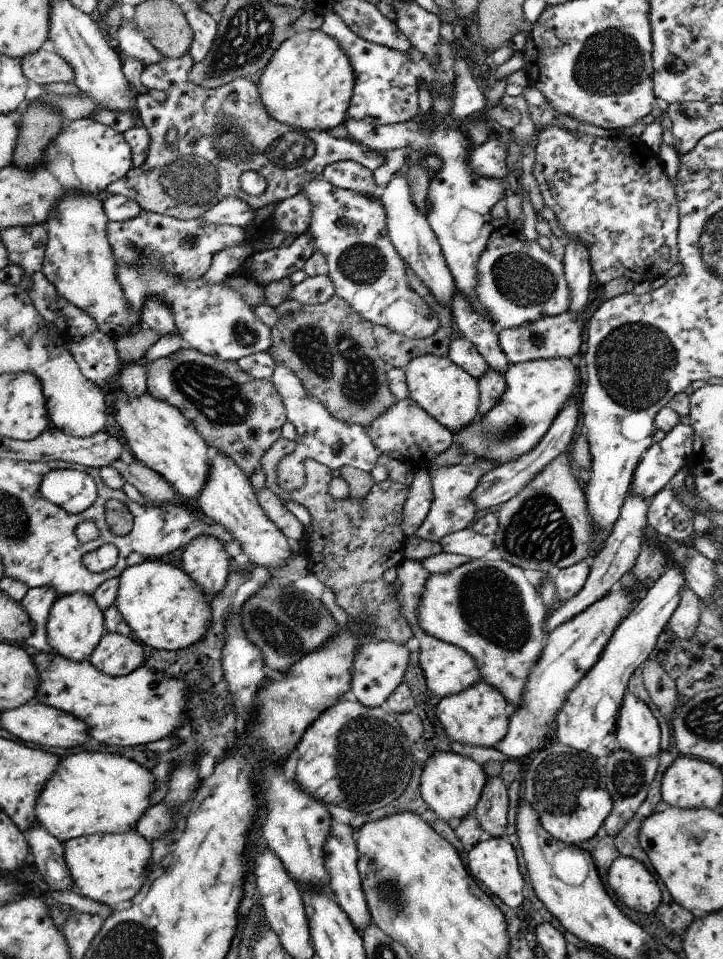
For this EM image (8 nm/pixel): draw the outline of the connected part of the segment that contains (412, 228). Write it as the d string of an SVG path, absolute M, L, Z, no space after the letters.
M394 175L381 194L387 214L387 229L396 252L405 260L405 264L428 287L434 298L452 310L452 301L457 288L454 277L448 268L441 246L428 224L426 214L419 211L412 202L410 187L406 176Z

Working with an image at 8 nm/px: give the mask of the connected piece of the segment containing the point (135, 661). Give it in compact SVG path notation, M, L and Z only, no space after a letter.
M106 632L89 661L102 672L119 677L130 674L144 662L145 648L123 634Z

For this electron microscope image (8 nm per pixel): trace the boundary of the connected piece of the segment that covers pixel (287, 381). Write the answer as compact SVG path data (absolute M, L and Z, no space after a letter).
M277 365L271 380L276 384L277 391L283 398L283 403L286 404L289 422L296 427L295 440L298 450L294 453L301 461L304 459L316 460L320 464L327 465L331 470L349 466L370 472L378 466L377 460L382 453L374 446L363 426L347 423L332 416L318 399L310 396L300 379L290 369Z

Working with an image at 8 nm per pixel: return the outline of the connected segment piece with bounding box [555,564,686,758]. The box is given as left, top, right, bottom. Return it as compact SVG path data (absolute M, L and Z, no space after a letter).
M675 564L669 565L663 575L646 591L646 597L638 601L638 605L616 627L599 659L568 693L555 716L556 736L560 743L577 751L590 753L596 758L608 758L613 750L619 748L616 736L617 720L628 681L634 670L642 666L655 652L658 635L668 626L681 599L682 587L686 587L686 584L681 569Z

